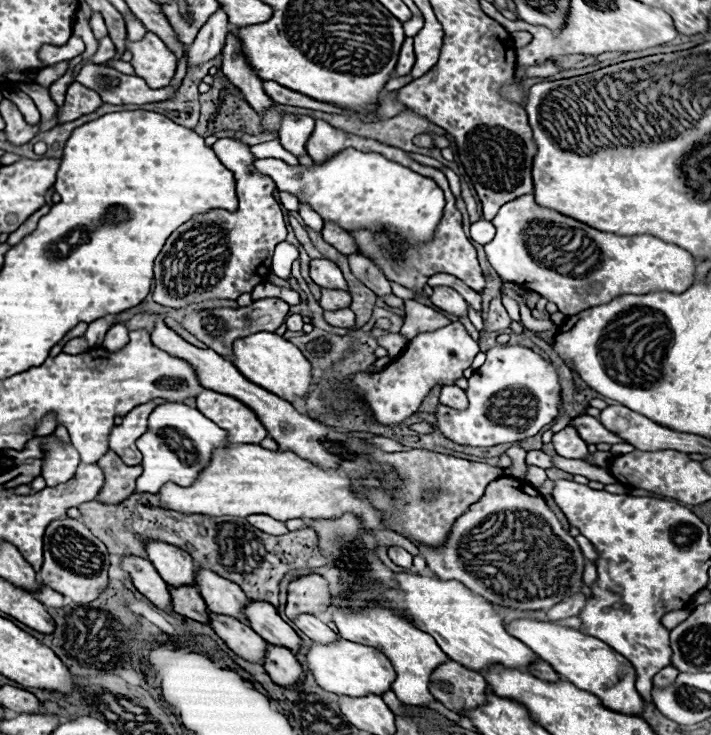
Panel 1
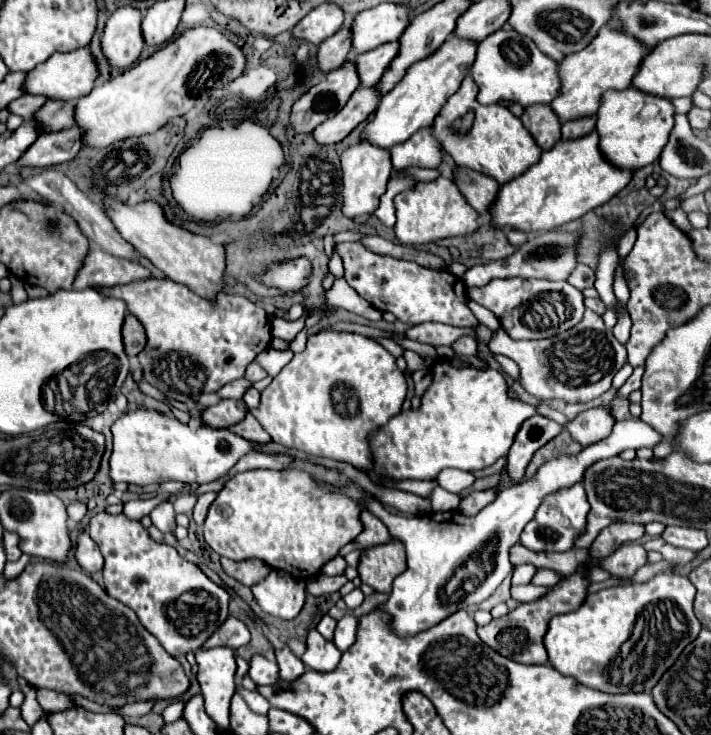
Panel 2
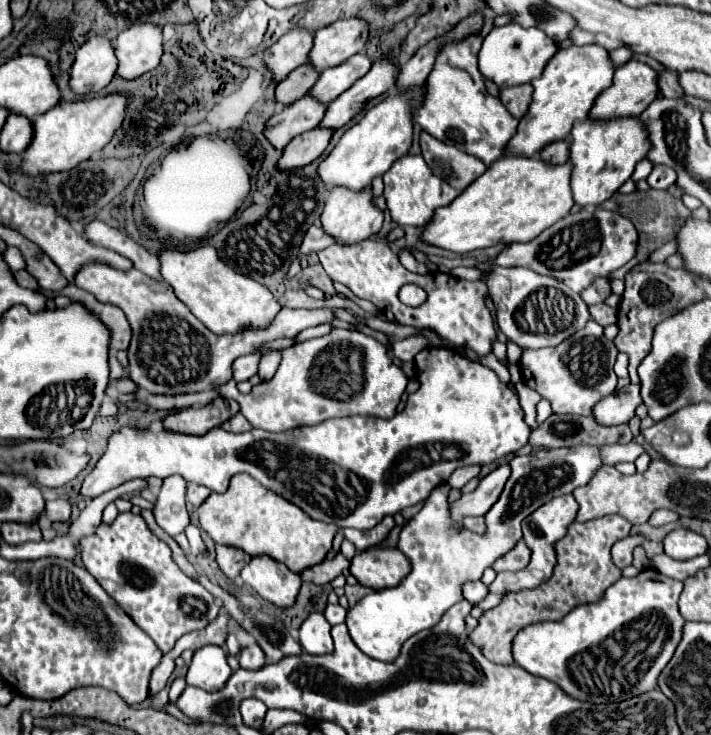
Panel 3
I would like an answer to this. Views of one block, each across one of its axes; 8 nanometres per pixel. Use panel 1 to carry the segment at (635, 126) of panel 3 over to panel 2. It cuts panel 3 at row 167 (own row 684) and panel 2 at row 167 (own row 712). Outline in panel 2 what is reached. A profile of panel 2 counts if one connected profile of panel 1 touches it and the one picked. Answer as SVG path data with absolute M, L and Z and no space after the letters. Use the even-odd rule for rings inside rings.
M630 86L620 92L604 92L602 106L596 118L598 118L596 130L600 134L602 154L612 164L616 166L620 164L620 168L638 170L646 164L652 164L660 156L664 144L668 142L668 132L672 132L672 120L674 120L674 104L670 98L654 96ZM650 106L658 108L656 116L648 114Z

